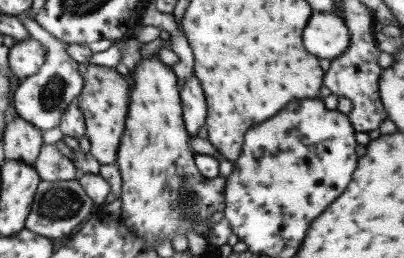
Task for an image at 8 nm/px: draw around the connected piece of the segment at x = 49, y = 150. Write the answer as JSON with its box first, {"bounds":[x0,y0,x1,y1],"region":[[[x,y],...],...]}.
{"bounds":[32,145,76,181],"region":[[[54,145],[40,146],[39,154],[32,166],[39,181],[74,181],[76,165],[67,156],[60,155]]]}

